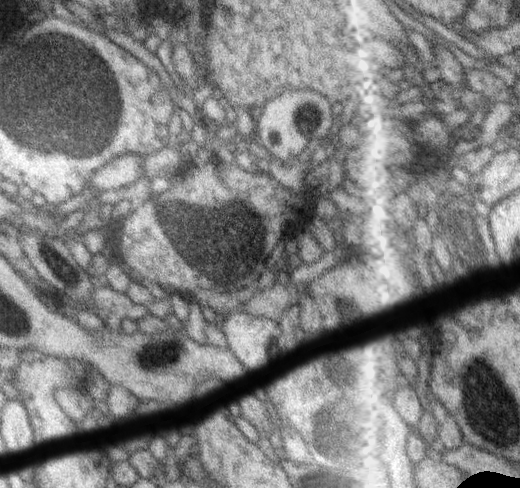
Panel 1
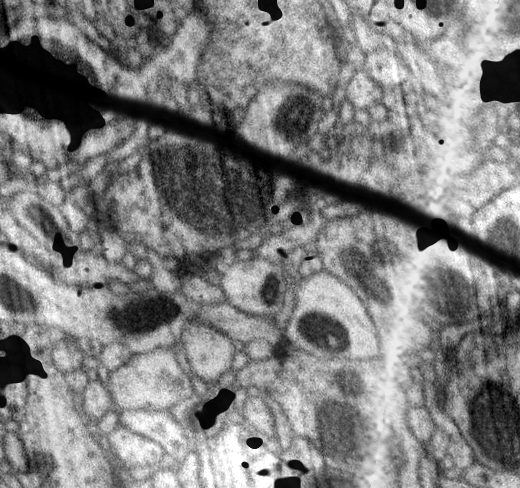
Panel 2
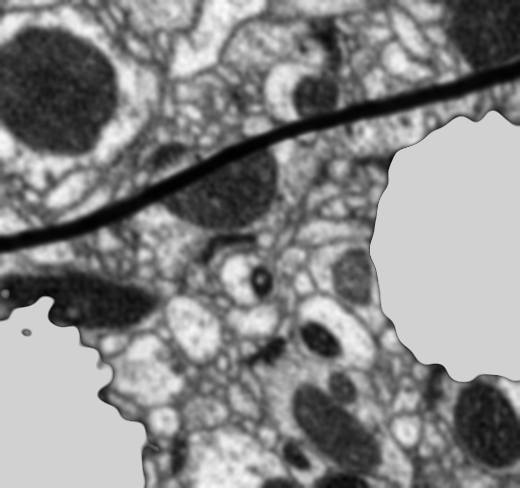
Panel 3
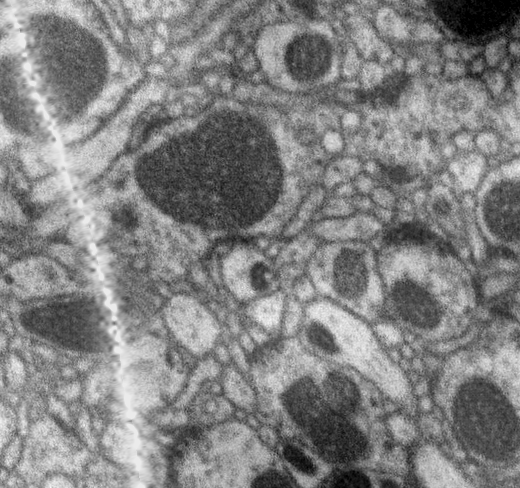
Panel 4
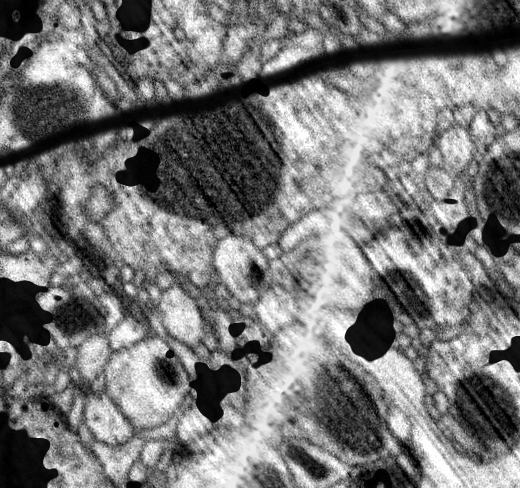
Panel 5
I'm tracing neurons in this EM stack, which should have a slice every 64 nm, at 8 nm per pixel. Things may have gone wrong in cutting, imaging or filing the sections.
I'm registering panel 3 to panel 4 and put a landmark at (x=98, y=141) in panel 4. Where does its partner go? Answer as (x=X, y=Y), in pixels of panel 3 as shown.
(x=107, y=173)

